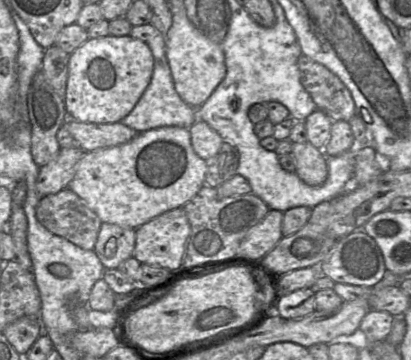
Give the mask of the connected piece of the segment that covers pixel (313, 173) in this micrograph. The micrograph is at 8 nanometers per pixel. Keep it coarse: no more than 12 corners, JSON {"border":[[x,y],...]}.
{"border":[[309,141],[292,142],[296,174],[309,186],[328,177],[323,150]]}

